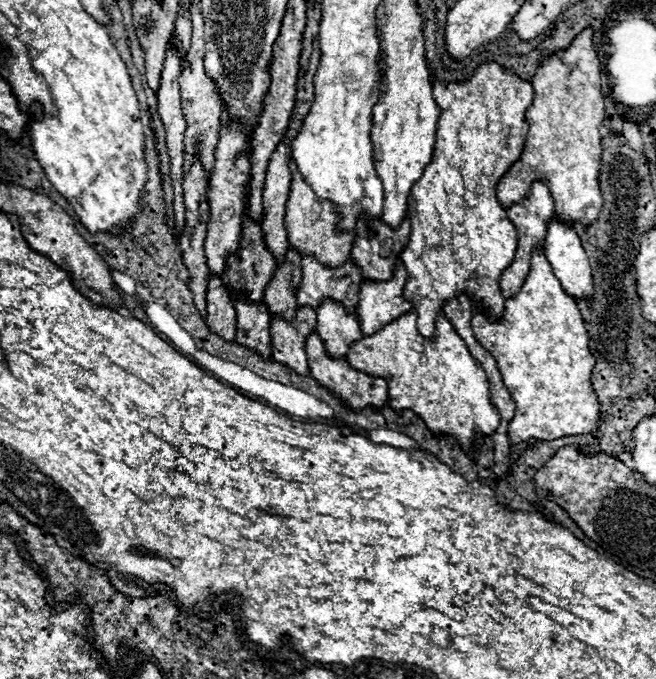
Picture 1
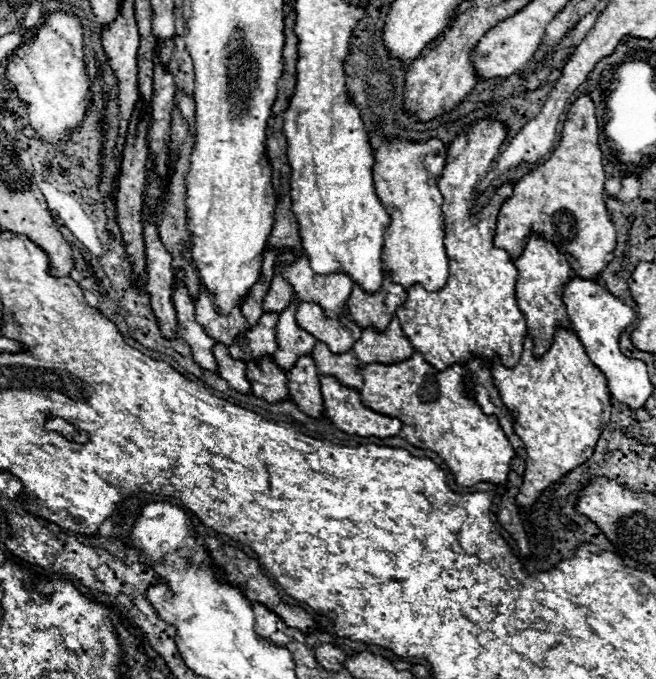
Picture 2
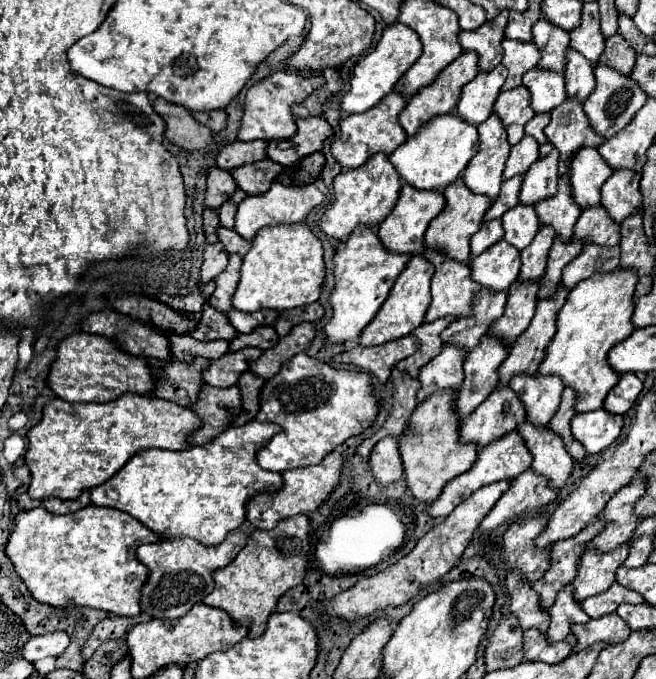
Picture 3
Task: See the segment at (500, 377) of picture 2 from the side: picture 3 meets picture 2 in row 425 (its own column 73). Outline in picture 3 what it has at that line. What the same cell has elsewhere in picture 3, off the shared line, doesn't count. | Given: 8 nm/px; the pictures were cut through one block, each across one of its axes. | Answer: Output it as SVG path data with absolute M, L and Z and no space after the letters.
M90 504L66 516L34 508L16 516L6 556L38 602L54 608L88 606L116 616L138 616L140 586L146 582L148 570L136 560L136 548L158 540L158 534L116 508Z

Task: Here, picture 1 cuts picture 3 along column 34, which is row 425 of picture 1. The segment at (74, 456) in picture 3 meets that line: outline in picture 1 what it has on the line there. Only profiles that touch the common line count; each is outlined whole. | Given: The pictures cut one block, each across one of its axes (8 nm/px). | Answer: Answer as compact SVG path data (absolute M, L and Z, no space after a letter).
M412 310L376 334L354 342L348 350L348 364L368 376L384 378L388 382L390 408L410 408L424 420L430 432L456 438L460 450L474 460L476 440L490 436L500 424L498 408L490 400L488 378L444 314L436 320L432 342L418 334L416 318L418 314Z

